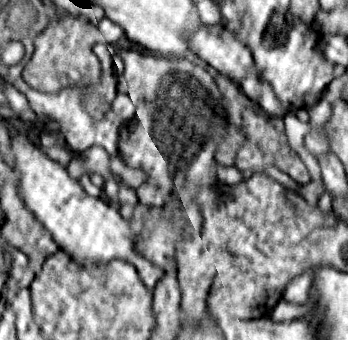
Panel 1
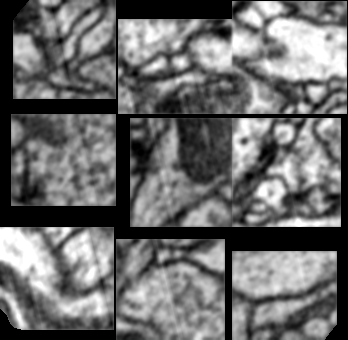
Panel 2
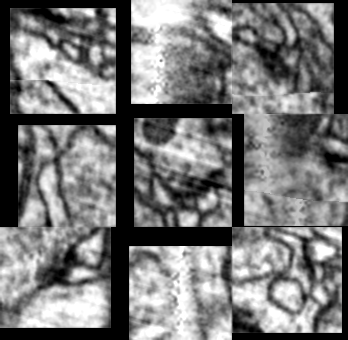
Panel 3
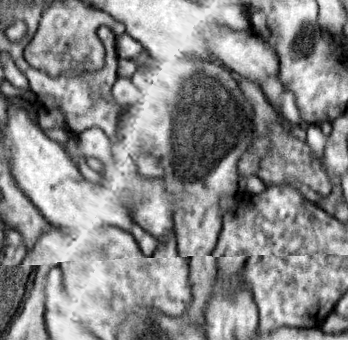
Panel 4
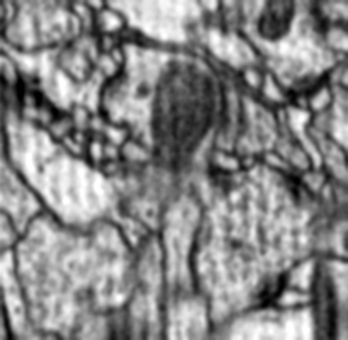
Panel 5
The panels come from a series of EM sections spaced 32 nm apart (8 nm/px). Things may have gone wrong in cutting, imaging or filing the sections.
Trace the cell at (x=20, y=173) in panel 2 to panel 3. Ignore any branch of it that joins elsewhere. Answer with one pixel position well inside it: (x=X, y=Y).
(x=90, y=252)

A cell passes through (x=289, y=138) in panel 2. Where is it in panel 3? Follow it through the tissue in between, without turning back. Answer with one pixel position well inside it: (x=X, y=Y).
(x=319, y=293)

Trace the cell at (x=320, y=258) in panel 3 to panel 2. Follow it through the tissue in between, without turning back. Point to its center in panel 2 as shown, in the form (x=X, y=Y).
(x=316, y=93)

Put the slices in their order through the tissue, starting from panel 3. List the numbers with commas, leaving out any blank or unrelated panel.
3, 5, 1, 4, 2

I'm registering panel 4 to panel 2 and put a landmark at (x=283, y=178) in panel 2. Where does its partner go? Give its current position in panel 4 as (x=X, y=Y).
(x=94, y=125)

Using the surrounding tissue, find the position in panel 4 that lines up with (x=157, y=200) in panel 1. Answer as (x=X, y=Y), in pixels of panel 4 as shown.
(x=159, y=171)

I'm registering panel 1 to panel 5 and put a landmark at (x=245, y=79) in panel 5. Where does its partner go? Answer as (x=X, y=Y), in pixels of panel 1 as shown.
(x=245, y=91)

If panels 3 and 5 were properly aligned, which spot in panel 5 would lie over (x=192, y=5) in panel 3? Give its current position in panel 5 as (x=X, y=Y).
(x=195, y=25)

